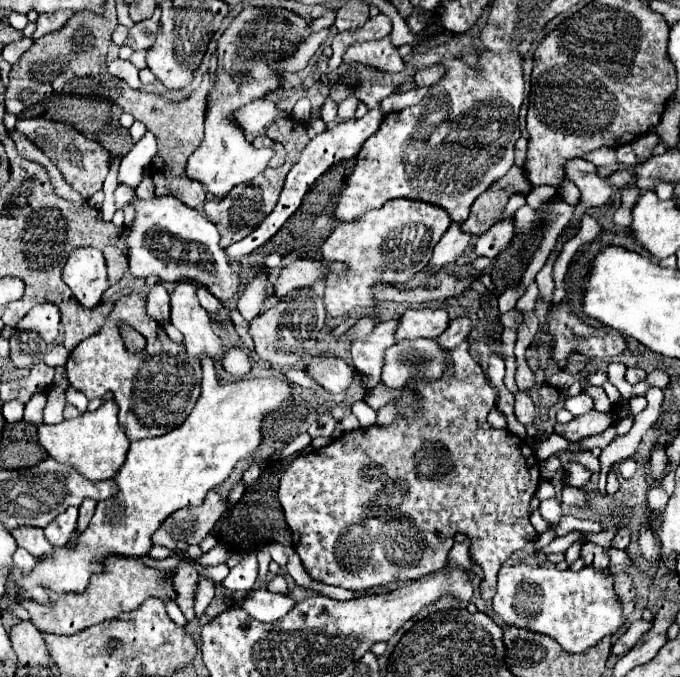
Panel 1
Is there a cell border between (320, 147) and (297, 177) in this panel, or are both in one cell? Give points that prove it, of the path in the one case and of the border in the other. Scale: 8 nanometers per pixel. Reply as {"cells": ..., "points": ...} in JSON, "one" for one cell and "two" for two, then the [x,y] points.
{"cells":"one","points":[[304,178]]}

